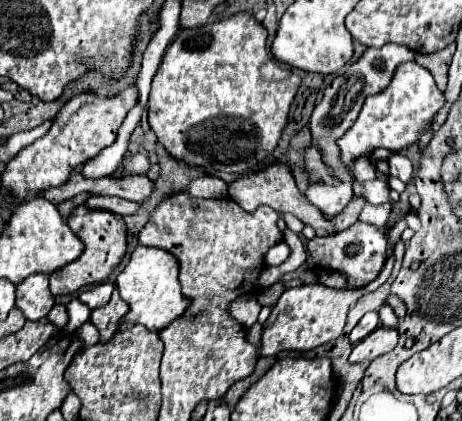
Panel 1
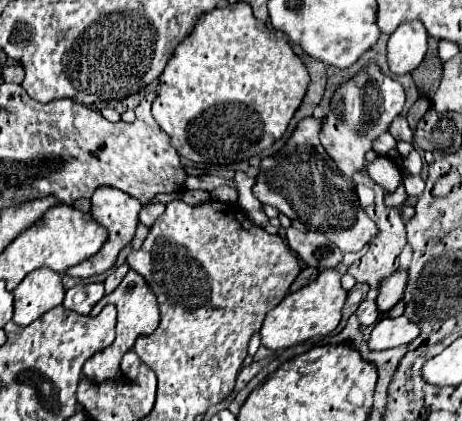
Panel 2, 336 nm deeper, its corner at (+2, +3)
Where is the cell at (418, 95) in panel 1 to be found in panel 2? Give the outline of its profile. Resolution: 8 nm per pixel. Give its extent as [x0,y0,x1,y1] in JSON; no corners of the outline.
[387,21,427,75]

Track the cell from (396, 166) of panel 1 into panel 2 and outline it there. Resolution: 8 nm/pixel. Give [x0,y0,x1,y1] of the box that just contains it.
[373,133,397,155]

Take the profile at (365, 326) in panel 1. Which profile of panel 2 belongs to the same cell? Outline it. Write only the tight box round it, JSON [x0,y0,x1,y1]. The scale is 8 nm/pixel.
[355,299,379,327]

